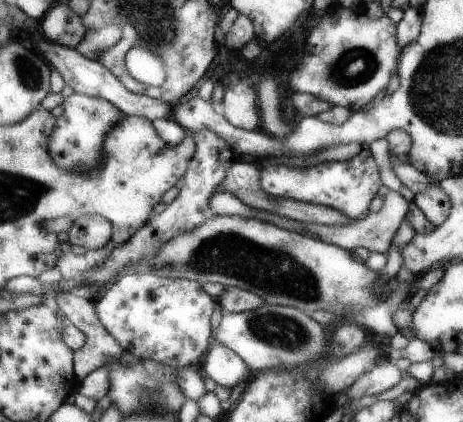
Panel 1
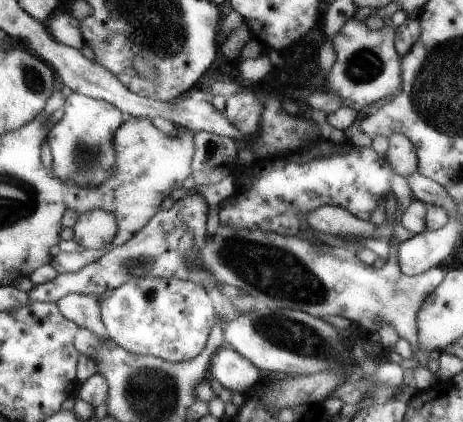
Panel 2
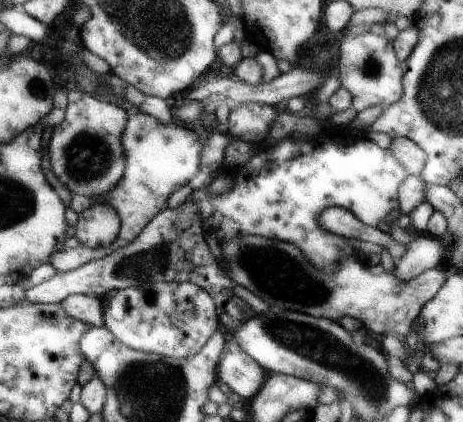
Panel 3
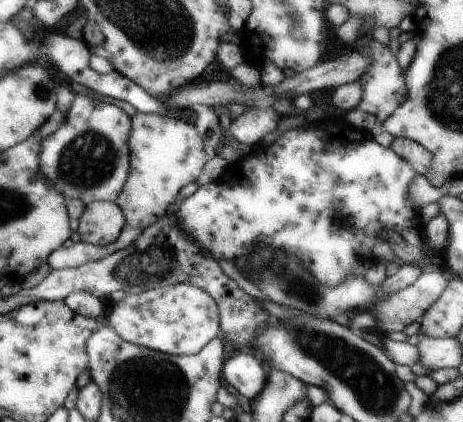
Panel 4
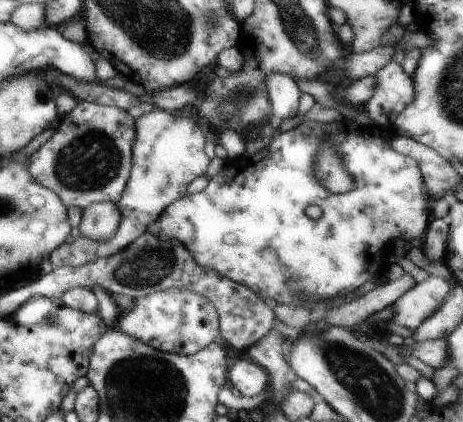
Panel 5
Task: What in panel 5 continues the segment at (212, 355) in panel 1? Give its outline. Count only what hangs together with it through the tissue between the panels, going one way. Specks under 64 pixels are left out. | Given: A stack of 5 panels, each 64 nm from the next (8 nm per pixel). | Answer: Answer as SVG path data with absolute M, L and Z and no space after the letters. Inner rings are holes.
M239 358L227 372L227 384L237 388L241 396L251 398L267 388L269 376L261 366L257 366L255 360Z

